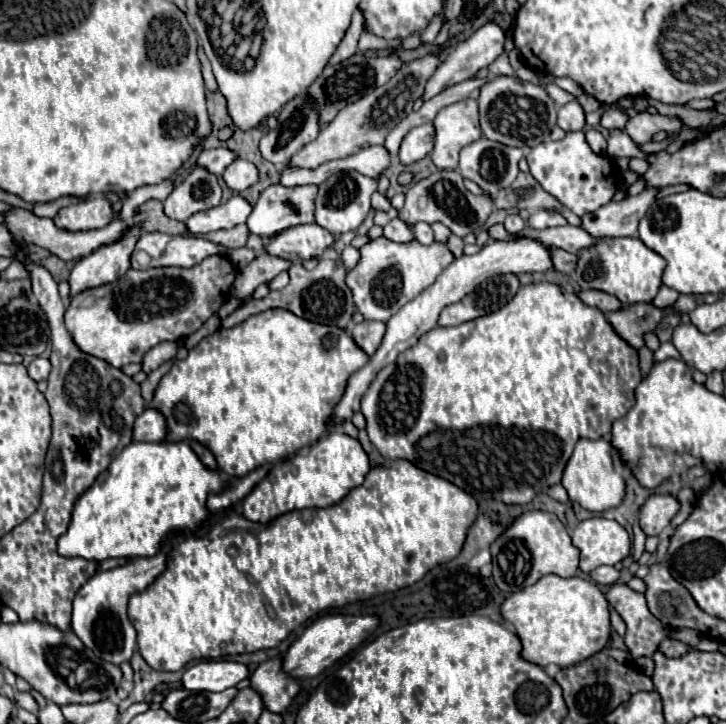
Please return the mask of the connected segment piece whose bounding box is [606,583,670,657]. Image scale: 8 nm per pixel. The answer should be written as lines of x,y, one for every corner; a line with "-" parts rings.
612,585
606,593
606,599
626,623
624,643
632,657
650,657
658,649
660,641
664,641
670,635
670,627
662,625
650,613
646,597
638,591
632,591
628,585

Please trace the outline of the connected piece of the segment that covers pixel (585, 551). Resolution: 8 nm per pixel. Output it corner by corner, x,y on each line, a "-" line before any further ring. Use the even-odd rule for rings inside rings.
592,517
572,531
574,545
582,551
580,569
590,573
600,565
616,565
630,555
628,531
612,519

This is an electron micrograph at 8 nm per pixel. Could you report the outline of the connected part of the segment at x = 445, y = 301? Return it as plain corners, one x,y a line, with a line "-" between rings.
514,237
510,241
488,241
476,255
462,255
458,257
454,263
450,263
440,277
436,279
434,285
430,285
426,291
422,291
416,299
408,301
386,325
386,335
382,339
382,345
378,347
378,351
372,355
370,363
364,365
360,371
356,371
350,379
348,379
348,387
344,397
340,399
340,403
334,409
334,423
342,423
346,419
350,419
356,411
360,411
360,399
364,395
364,391
368,389
368,385
372,383
372,379
376,377
376,373
386,367
388,363
394,363
398,353
414,347
420,339
420,335
424,335
426,331
434,329
438,325
438,315
446,305
452,305
456,301
460,301
464,295
468,295
470,291
474,291
474,287
478,283
482,283
484,279
492,277
492,275
502,275
502,273
536,273
536,271
548,271
552,267
552,257
550,257
550,247
546,247
542,241
538,239
530,239
530,237

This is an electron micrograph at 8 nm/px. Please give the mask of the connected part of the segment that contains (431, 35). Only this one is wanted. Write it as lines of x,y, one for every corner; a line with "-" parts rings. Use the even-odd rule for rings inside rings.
436,15
436,19
424,29
424,33
420,35
420,39
422,39
422,43
432,43
434,39
436,39
436,35
438,35
438,31
442,29
442,15

